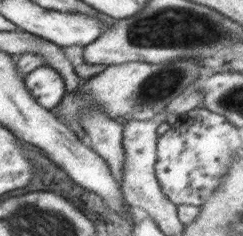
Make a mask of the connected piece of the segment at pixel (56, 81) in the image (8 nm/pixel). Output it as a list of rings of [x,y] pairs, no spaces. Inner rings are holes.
[[[43,65],[24,76],[25,87],[31,96],[48,110],[55,108],[66,95],[65,81],[58,71]]]

